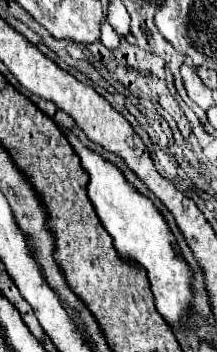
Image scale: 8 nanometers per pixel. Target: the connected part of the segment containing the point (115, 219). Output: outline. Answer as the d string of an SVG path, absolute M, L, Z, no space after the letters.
M64 132L68 142L72 144L74 152L80 156L84 170L90 176L88 182L88 196L96 208L96 214L100 216L106 232L112 236L116 250L120 252L122 258L130 258L138 264L144 266L148 272L148 282L150 290L154 294L154 302L162 318L172 326L180 322L180 318L186 318L186 312L190 308L190 298L192 298L192 270L184 262L182 254L178 254L174 234L170 232L166 220L162 214L156 210L156 206L142 194L134 192L134 188L126 182L124 174L112 164L100 158L98 154L90 152L86 146L78 142L76 136L70 136L70 132Z

